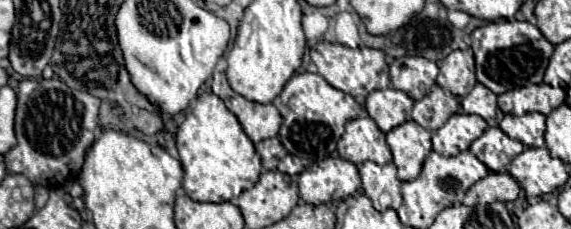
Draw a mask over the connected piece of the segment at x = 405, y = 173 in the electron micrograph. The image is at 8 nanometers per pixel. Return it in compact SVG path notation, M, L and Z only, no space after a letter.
M413 120L387 132L392 161L399 170L399 180L415 180L423 168L423 160L432 151L431 132Z

